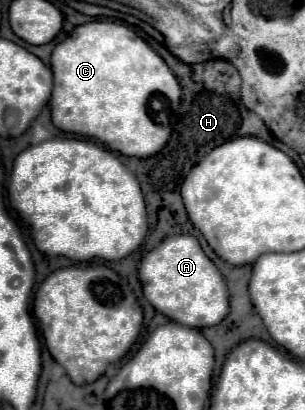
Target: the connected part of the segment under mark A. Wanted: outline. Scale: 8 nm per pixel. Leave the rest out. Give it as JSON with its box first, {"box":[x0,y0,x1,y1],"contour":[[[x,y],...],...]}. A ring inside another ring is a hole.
{"box":[139,235,229,329],"contour":[[[173,235],[151,249],[139,265],[145,299],[169,319],[195,329],[219,325],[229,313],[229,293],[215,263],[203,253],[193,235]],[[227,303],[227,309],[225,309]]]}

